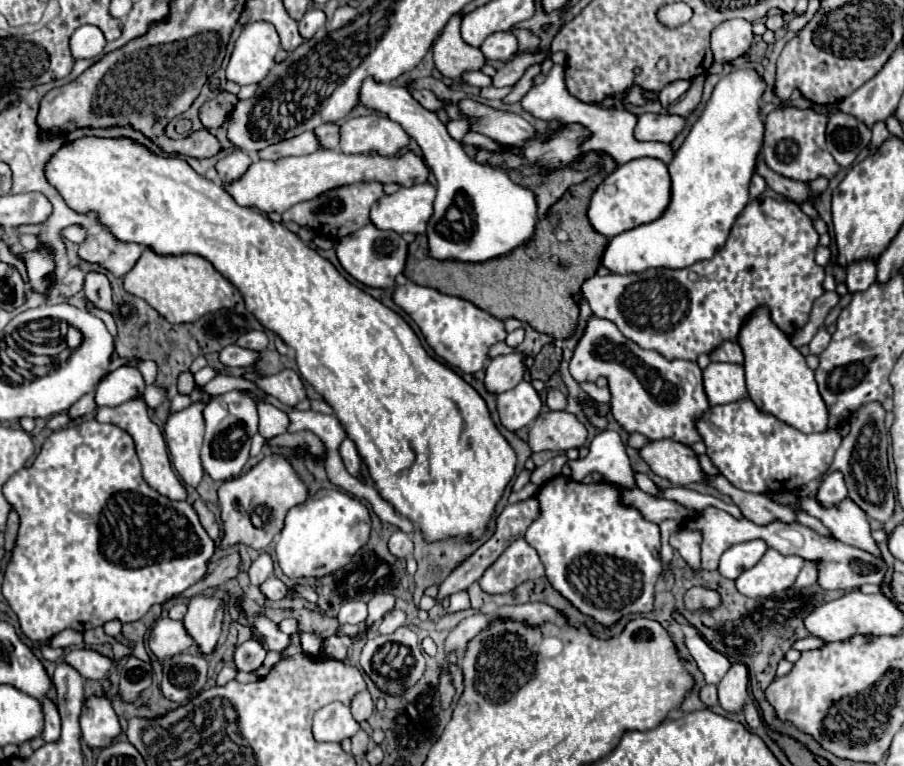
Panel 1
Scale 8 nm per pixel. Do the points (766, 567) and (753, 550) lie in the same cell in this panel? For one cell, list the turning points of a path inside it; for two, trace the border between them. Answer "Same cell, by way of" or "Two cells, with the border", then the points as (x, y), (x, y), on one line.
Two cells, with the border (735, 581), (745, 570), (755, 566), (768, 548)

